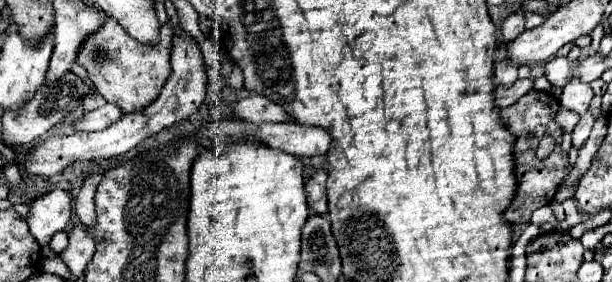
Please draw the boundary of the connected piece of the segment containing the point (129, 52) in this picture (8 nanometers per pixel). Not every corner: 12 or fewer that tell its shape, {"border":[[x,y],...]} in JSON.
{"border":[[109,19],[77,63],[123,115],[171,75],[173,29],[141,45]]}

